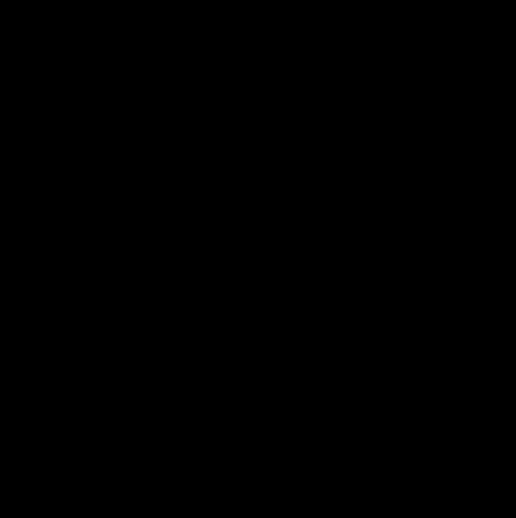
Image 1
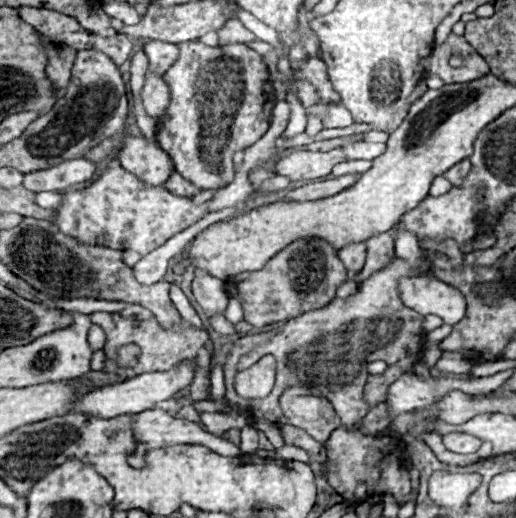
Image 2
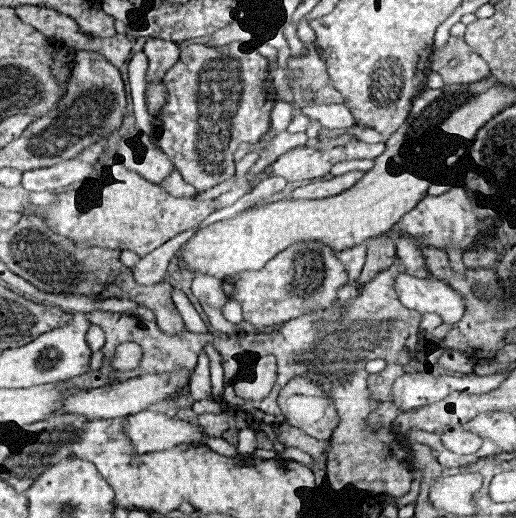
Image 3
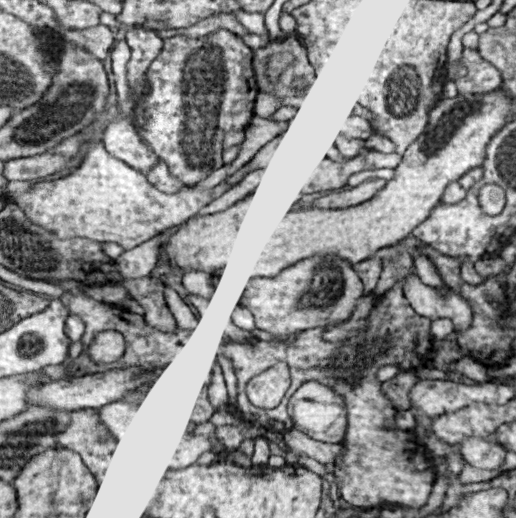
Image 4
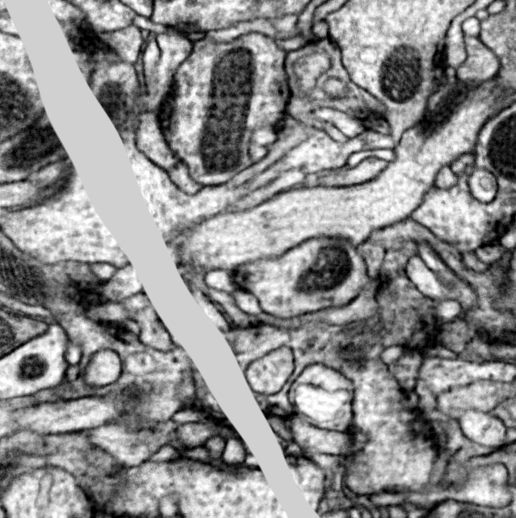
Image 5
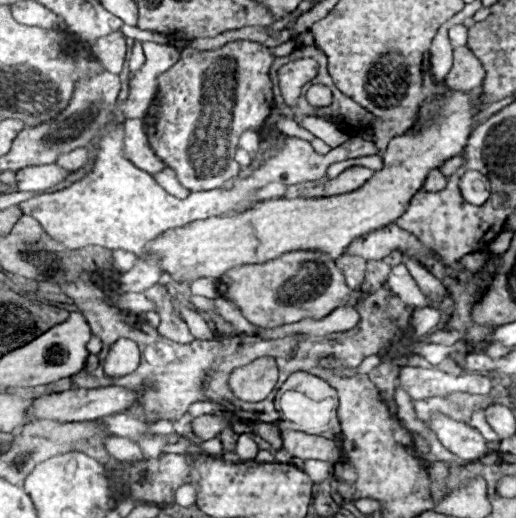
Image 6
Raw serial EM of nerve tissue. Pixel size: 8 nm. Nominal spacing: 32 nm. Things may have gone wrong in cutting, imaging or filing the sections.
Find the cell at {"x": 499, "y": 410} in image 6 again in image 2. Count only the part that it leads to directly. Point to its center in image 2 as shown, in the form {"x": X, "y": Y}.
{"x": 503, "y": 431}

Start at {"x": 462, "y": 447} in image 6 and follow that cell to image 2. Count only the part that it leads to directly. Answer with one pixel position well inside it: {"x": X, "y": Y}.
{"x": 463, "y": 444}

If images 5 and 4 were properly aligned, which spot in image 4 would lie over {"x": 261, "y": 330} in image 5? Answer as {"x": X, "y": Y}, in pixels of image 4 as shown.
{"x": 256, "y": 346}

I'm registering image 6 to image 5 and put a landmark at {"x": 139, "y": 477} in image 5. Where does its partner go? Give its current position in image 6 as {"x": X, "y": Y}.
{"x": 158, "y": 467}

